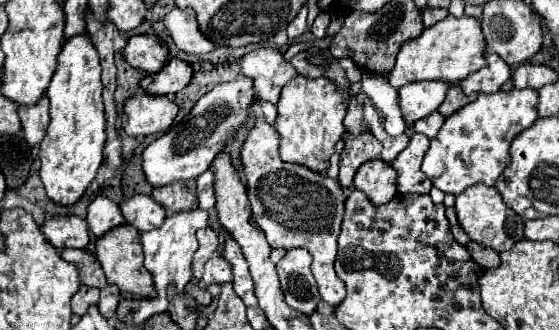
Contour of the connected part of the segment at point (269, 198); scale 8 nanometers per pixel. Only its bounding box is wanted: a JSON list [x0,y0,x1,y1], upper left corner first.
[241,117,345,307]

